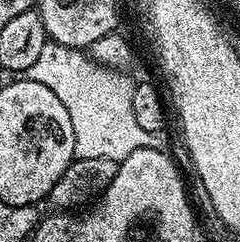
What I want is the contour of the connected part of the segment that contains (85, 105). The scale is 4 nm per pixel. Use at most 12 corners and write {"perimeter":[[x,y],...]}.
{"perimeter":[[49,41],[27,77],[67,107],[76,159],[120,162],[162,139],[134,82]]}

